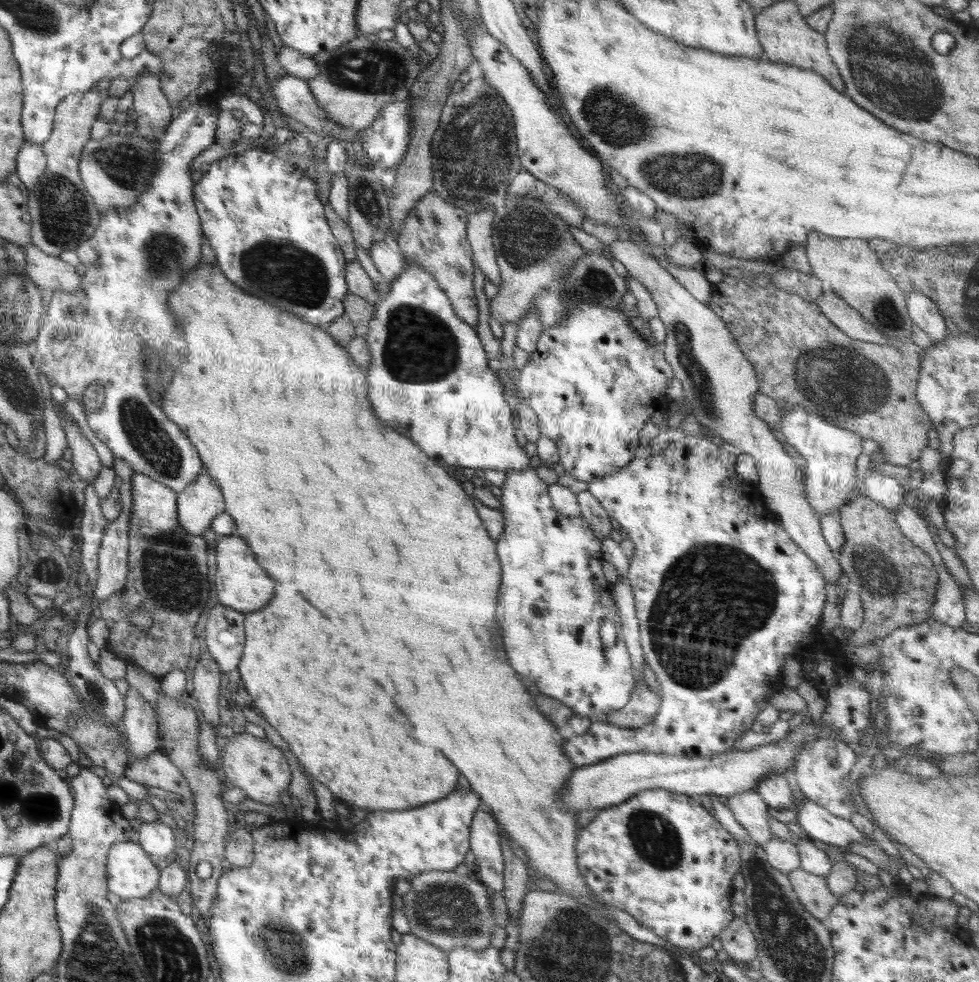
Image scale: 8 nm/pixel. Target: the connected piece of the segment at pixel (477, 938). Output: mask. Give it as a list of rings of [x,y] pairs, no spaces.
[[[427,870],[407,879],[409,892],[396,899],[406,915],[409,933],[448,953],[455,947],[484,950],[491,946],[495,918],[491,900],[480,881],[454,871]]]

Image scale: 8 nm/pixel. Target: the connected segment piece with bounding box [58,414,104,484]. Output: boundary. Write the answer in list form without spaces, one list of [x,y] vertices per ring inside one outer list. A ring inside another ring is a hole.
[[[61,414],[58,415],[63,424],[68,448],[72,450],[71,461],[74,470],[76,470],[76,475],[79,479],[86,480],[92,484],[100,470],[102,470],[102,467],[104,467],[100,464],[96,449],[94,449],[92,443],[80,433],[81,429],[76,423],[67,421]]]

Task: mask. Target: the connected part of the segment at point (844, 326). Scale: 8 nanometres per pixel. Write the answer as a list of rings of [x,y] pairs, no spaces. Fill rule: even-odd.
[[[825,288],[815,302],[822,314],[830,319],[844,335],[854,340],[893,347],[889,344],[888,338],[882,336],[882,332],[878,332],[879,330],[876,330],[862,314],[844,302],[834,291]]]

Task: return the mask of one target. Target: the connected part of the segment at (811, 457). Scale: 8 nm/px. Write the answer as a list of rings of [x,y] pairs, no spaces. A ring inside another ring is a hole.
[[[796,405],[784,414],[778,432],[784,434],[786,442],[790,443],[798,454],[806,460],[803,472],[805,493],[810,506],[818,517],[826,513],[836,513],[856,495],[864,496],[860,488],[862,479],[856,475],[856,459],[862,454],[863,438],[848,429],[841,429],[821,416]]]

